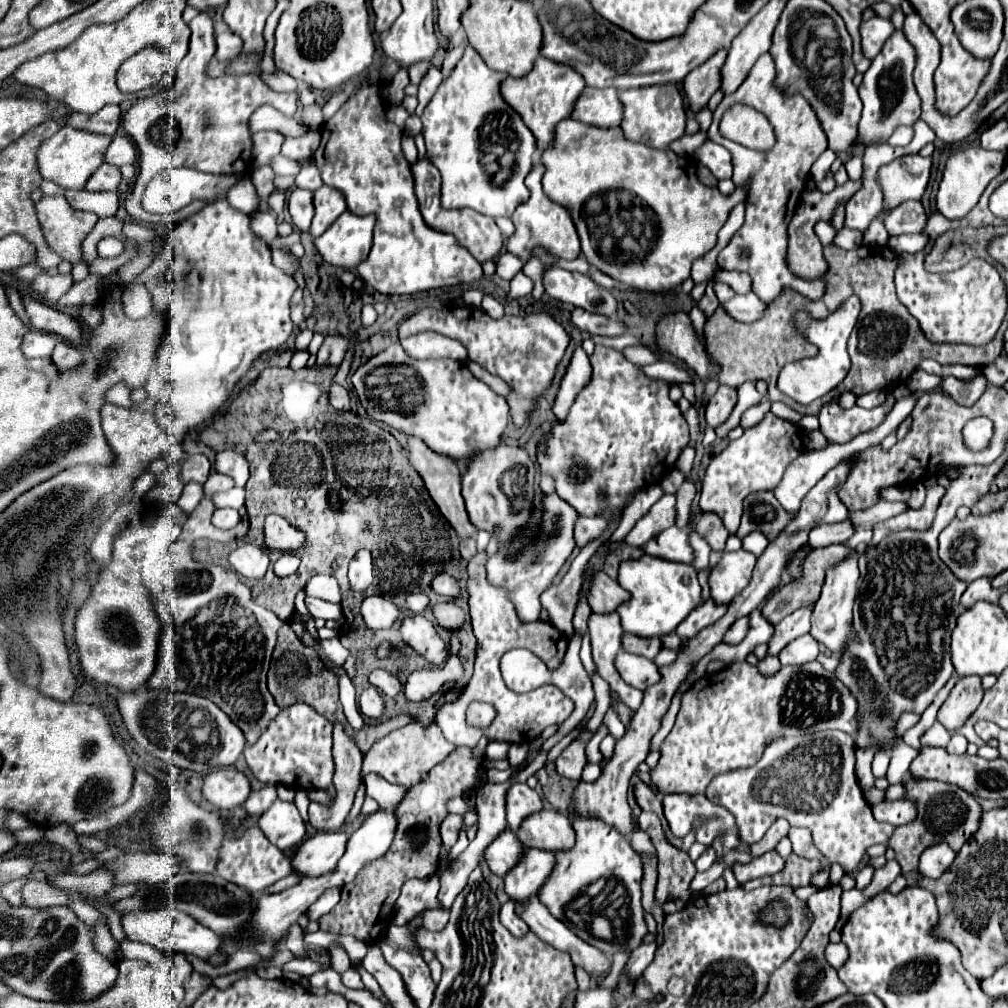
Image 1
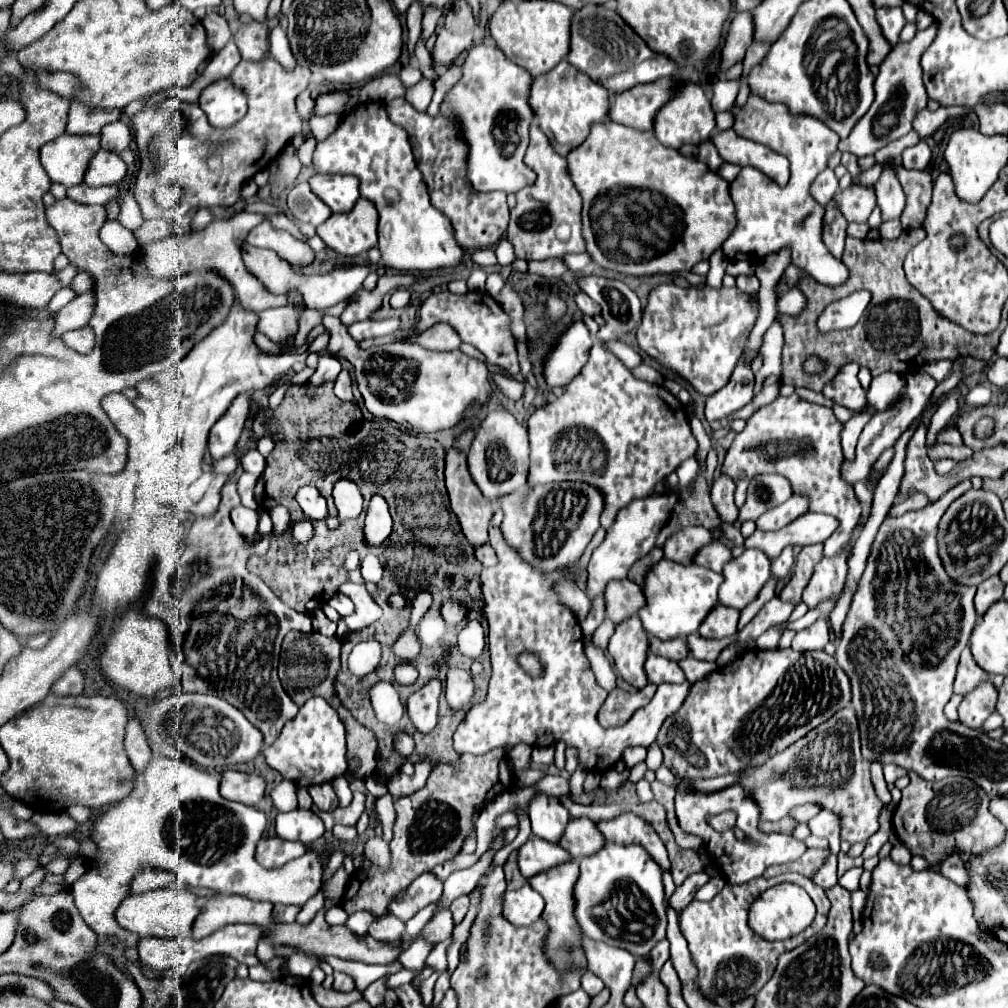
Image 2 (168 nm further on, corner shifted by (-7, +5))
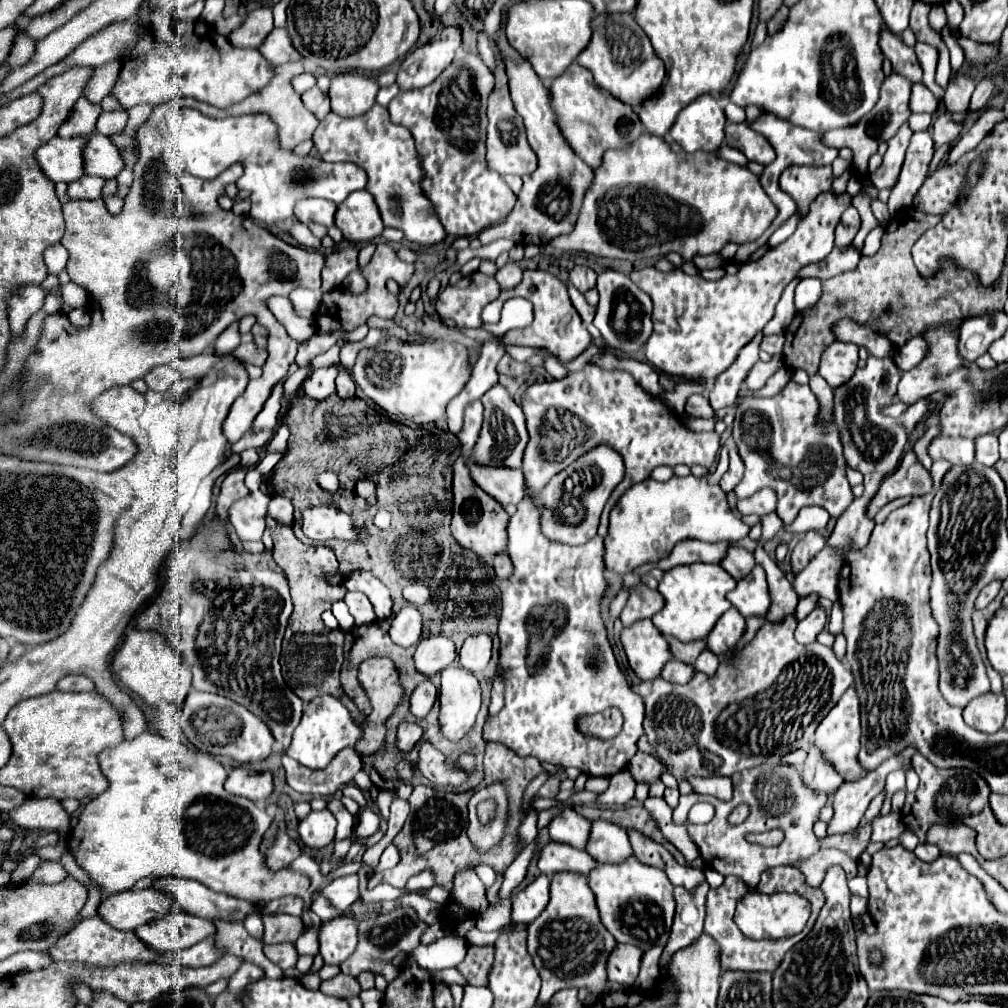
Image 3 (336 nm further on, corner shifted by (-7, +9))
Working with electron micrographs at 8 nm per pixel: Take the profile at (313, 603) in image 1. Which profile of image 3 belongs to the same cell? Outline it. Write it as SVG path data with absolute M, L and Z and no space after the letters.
M348 592L344 596L344 602L352 614L352 618L356 620L356 624L370 624L376 620L374 612L372 612L372 604L368 602L368 598L364 598L364 594L360 592Z

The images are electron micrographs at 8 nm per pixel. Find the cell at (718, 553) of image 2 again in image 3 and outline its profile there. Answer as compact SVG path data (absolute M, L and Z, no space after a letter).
M734 544L728 546L726 556L720 560L720 566L722 566L732 578L736 578L736 580L744 578L744 576L752 570L754 564L756 564L756 562L754 562L752 552L748 552L748 550L742 548L742 546L734 546Z

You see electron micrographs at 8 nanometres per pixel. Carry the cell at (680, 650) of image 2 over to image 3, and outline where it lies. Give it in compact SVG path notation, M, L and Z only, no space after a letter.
M668 638L668 646L670 646L670 652L676 660L680 662L686 662L686 664L694 664L698 654L706 648L706 642L704 640L696 640L696 642L680 642L676 638Z

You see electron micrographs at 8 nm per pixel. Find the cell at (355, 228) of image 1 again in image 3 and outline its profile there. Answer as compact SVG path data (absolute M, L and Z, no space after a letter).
M366 190L352 192L336 210L336 226L342 230L344 240L362 244L380 238L384 224L378 206Z

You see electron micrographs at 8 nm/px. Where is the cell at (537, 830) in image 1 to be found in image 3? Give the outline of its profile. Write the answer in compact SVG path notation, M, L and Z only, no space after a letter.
M594 820L586 852L596 862L622 862L632 854L632 848L628 846L628 834L624 834L624 828L608 822L608 820Z

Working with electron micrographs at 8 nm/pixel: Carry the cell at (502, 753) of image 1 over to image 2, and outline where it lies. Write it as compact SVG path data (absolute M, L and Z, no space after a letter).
M555 747L533 748L532 763L552 765L554 762Z

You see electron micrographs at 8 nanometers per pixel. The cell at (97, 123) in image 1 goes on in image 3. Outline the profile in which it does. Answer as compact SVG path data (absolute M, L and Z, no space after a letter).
M80 96L80 100L72 108L72 114L68 116L68 120L60 126L58 136L70 138L70 136L88 136L88 134L92 134L100 114L102 114L100 104L92 104L84 96Z

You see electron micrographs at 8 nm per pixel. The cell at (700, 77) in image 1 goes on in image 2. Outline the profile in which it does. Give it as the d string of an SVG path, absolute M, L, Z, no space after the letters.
M740 12L730 22L728 38L722 46L722 72L726 72L734 62L742 60L752 44L752 12Z

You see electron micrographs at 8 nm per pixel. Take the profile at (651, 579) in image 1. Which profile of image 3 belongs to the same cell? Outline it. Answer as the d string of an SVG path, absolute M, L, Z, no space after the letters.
M684 564L664 572L658 584L658 592L664 596L664 608L652 616L654 626L664 634L682 642L706 638L718 618L730 608L726 594L736 586L736 580L720 564Z

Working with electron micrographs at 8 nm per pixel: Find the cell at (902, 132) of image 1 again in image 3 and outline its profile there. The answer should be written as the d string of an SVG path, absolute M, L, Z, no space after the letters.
M914 84L912 86L912 98L910 98L910 110L914 114L934 114L938 110L938 98L924 86Z

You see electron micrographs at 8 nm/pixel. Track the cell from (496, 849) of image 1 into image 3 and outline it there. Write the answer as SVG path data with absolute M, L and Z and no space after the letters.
M550 842L540 848L538 852L538 870L546 876L556 874L556 872L582 872L588 874L596 862L584 852L576 850L572 846L564 846L560 842Z

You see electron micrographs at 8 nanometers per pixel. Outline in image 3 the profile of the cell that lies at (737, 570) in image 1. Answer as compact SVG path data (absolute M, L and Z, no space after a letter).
M756 564L748 576L738 580L736 588L728 594L728 600L744 618L766 616L770 608L770 596L764 568Z

